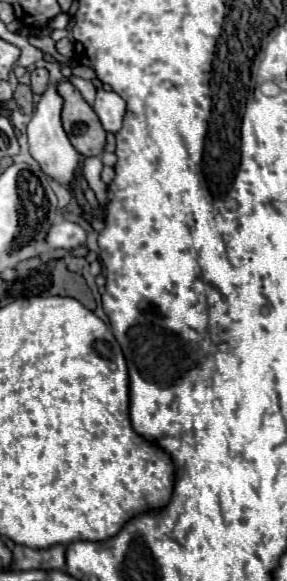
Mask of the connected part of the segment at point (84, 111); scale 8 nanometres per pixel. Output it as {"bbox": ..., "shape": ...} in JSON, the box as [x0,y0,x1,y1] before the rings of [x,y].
{"bbox":[57,81,107,157],"shape":[[[61,81],[57,85],[59,95],[65,99],[63,105],[63,127],[69,135],[71,145],[83,155],[83,157],[97,157],[105,151],[107,133],[103,125],[99,123],[95,111],[87,101],[83,101],[81,93],[67,81]]]}

